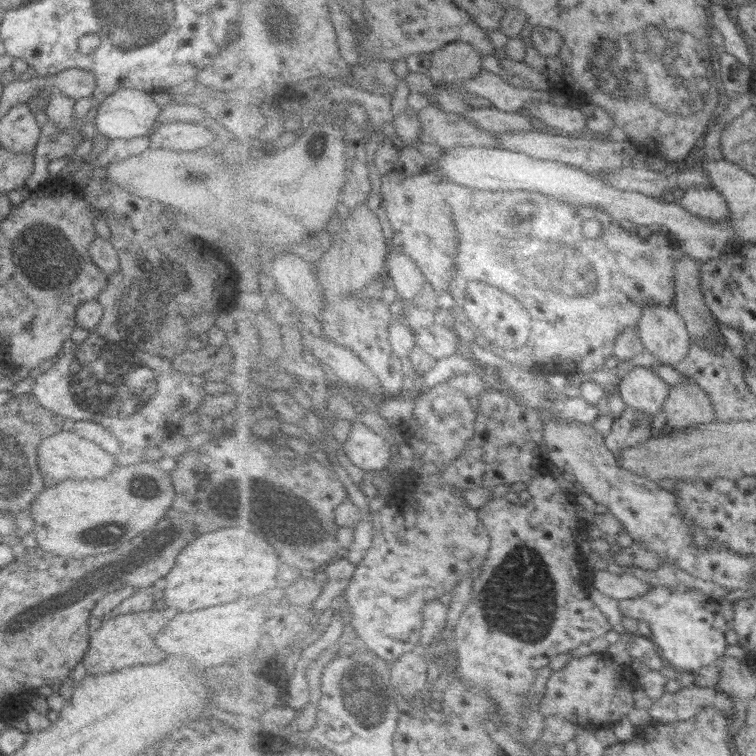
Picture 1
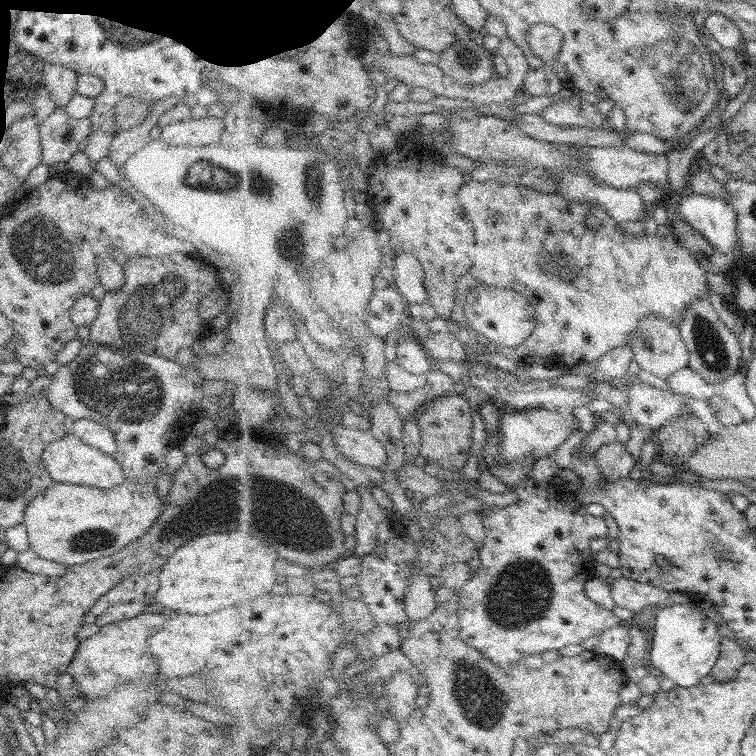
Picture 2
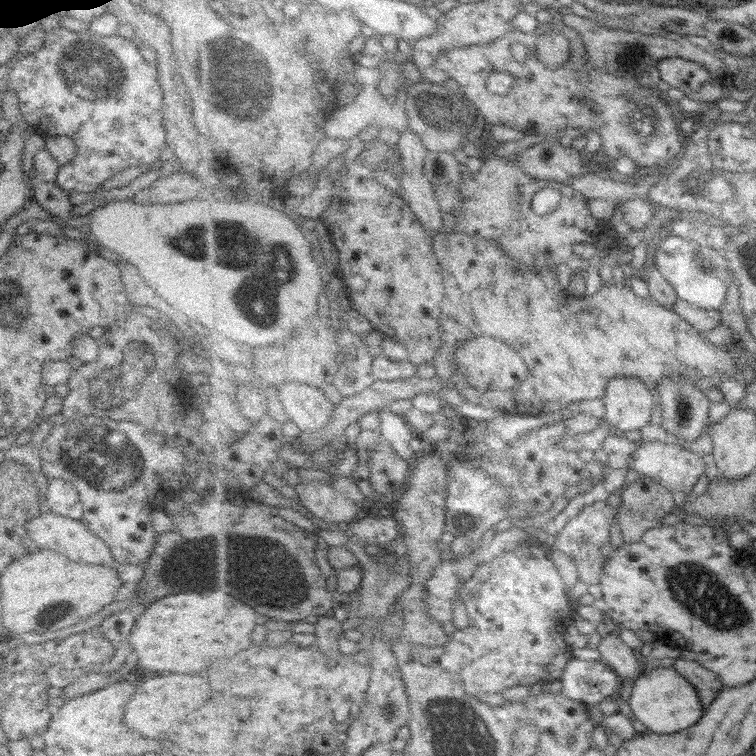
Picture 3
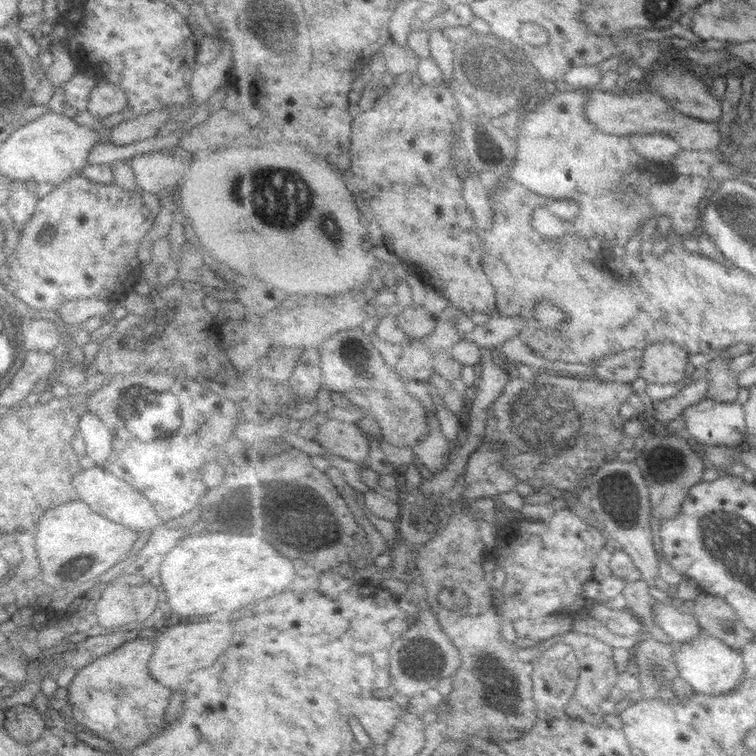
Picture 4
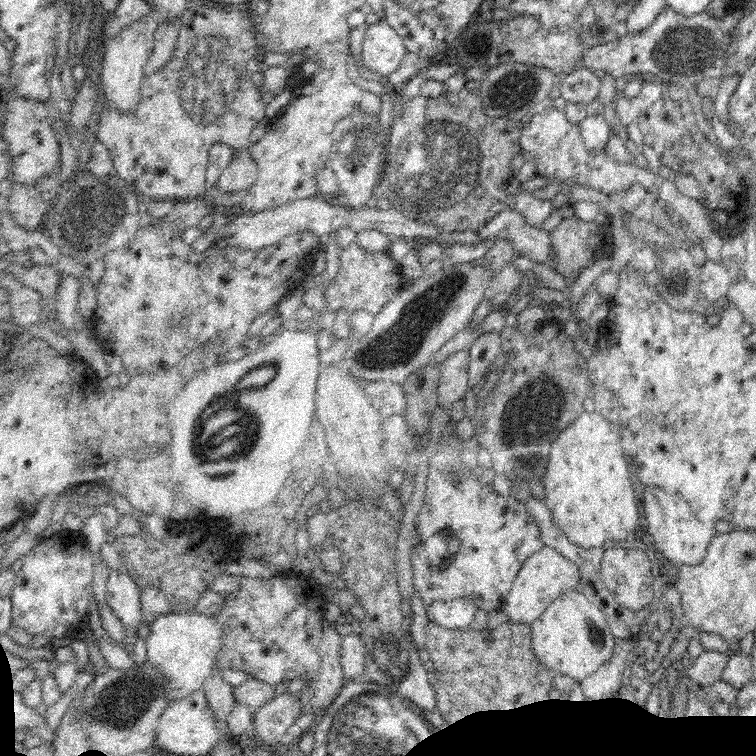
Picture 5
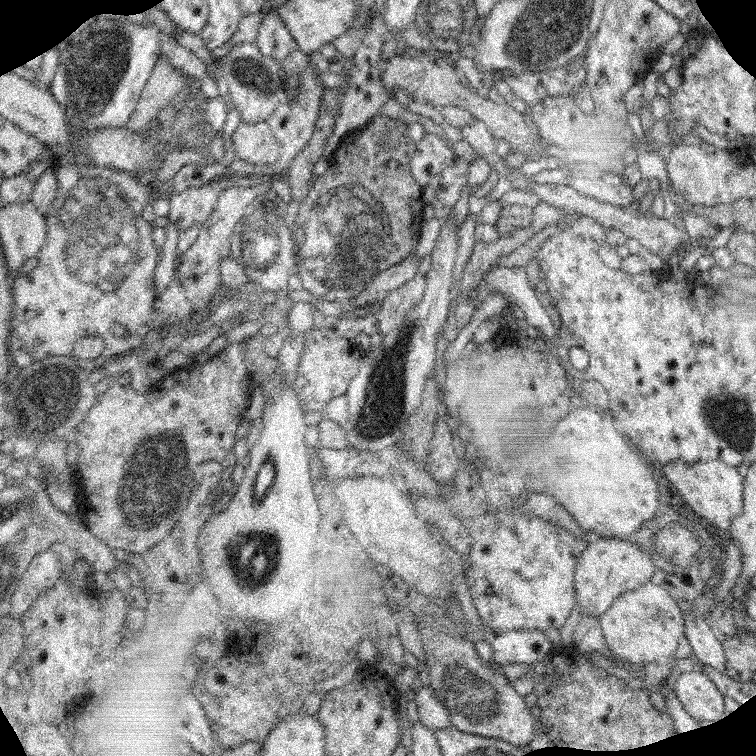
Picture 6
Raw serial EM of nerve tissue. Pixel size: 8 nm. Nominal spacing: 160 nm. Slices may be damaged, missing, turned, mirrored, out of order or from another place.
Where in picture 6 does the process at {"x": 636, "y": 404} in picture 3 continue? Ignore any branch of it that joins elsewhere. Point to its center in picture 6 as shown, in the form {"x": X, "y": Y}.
{"x": 255, "y": 141}

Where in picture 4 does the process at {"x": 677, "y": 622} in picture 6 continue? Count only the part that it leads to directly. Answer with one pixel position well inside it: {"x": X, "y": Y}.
{"x": 75, "y": 546}

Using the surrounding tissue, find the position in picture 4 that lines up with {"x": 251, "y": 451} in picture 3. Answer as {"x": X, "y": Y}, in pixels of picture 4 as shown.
{"x": 287, "y": 398}

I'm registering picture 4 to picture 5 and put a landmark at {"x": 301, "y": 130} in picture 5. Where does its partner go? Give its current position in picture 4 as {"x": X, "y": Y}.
{"x": 583, "y": 290}

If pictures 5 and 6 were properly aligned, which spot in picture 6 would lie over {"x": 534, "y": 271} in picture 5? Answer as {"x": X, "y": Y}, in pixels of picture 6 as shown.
{"x": 473, "y": 296}

